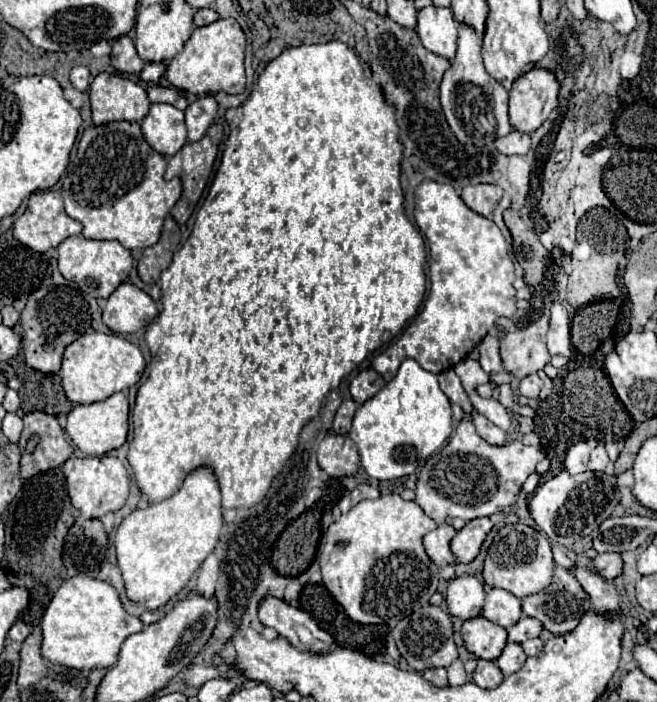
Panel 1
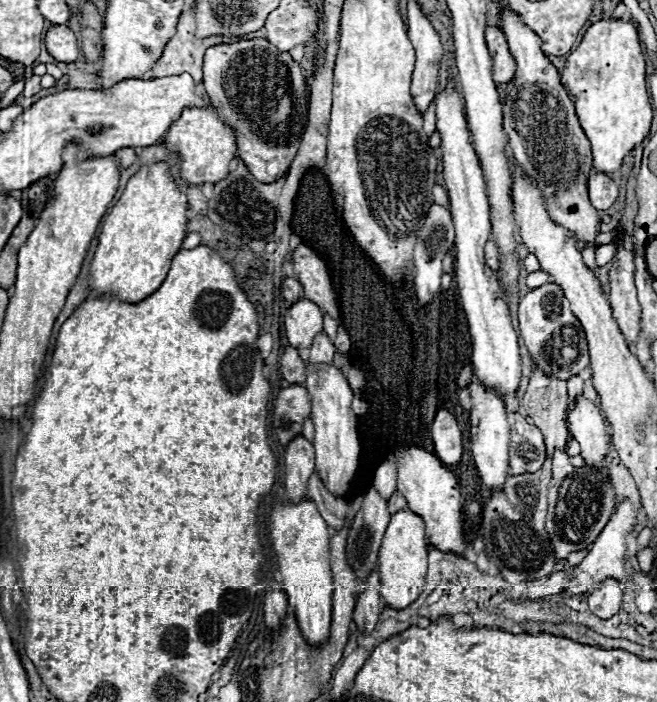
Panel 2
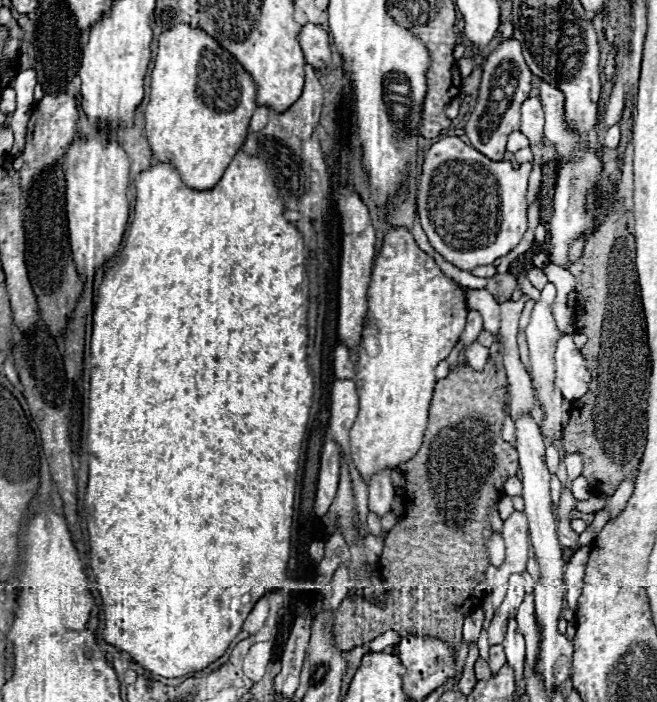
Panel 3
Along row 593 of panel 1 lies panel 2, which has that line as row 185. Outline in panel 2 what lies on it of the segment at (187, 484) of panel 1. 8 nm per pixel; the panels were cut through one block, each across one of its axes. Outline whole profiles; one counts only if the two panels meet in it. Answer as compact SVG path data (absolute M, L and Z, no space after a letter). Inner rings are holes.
M170 162L142 166L126 184L122 198L108 214L90 266L90 294L114 292L120 300L136 304L156 292L166 280L170 260L186 238L188 198L172 178Z

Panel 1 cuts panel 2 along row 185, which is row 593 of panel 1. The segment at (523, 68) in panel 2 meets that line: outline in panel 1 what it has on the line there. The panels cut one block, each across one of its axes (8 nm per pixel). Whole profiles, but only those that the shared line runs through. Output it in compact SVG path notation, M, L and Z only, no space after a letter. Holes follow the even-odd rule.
M556 564L552 584L538 594L526 596L522 600L522 612L530 618L538 618L542 622L542 626L552 634L568 634L576 628L576 624L580 620L580 612L584 612L582 610L584 602L588 602L588 598L586 598L586 592L582 590L582 586L580 586L580 582L566 568Z

